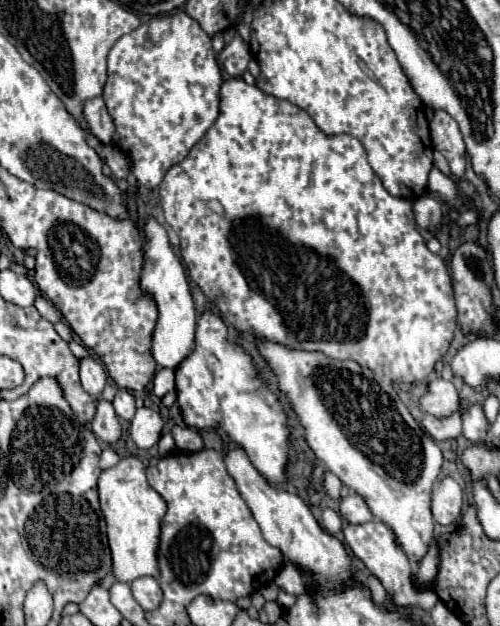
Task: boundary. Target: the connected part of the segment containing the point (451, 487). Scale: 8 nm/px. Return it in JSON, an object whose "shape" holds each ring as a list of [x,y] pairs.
{"shape":[[[444,478],[436,482],[432,492],[432,516],[438,524],[454,524],[460,518],[464,494],[456,480]]]}

